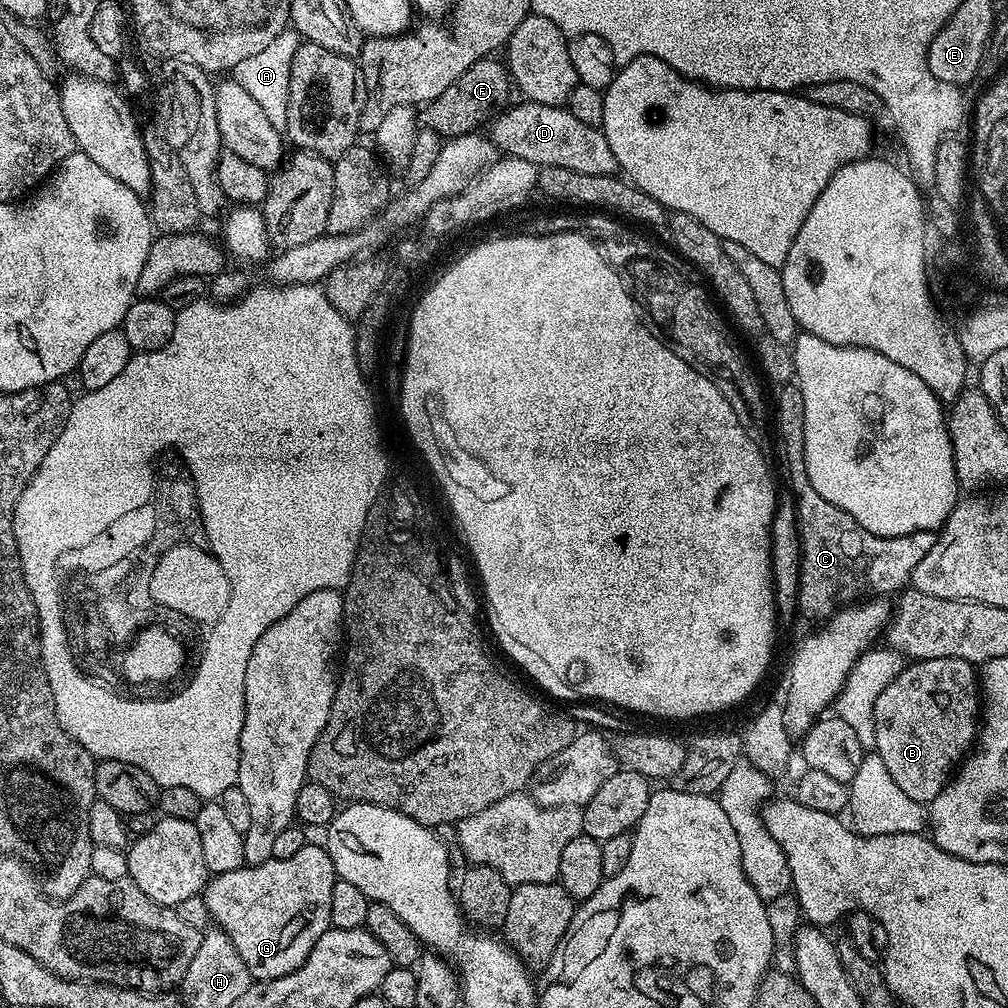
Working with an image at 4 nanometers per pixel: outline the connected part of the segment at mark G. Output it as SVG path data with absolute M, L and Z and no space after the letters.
M308 842L291 858L271 859L261 864L249 864L238 870L215 873L207 881L202 895L215 927L221 928L230 942L234 942L234 950L238 950L242 962L246 962L246 970L250 970L253 981L263 982L282 978L302 966L314 942L322 938L322 934L332 923L330 890L334 890L337 879L327 847L320 845L319 848Z

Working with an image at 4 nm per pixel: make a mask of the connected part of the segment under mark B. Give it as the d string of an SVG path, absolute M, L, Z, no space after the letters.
M930 658L929 660L918 660L909 663L894 678L894 682L890 682L890 686L886 686L886 690L882 690L882 694L878 694L878 702L874 702L874 734L876 735L875 755L882 758L886 770L890 770L890 774L894 778L894 782L898 782L898 786L902 790L902 794L906 794L910 798L914 798L914 802L928 806L932 800L939 794L952 779L958 765L969 755L970 749L973 747L974 741L978 736L978 717L982 712L982 692L978 687L978 672L973 664L966 662L962 658Z

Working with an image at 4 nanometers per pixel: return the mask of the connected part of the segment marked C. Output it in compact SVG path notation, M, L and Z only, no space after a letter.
M795 383L785 384L779 389L780 397L776 400L776 428L780 431L780 444L784 447L784 460L788 463L788 484L790 495L796 506L796 524L800 528L800 599L798 601L798 612L801 617L809 616L815 622L823 622L829 616L833 616L841 608L847 608L855 605L857 602L863 602L869 598L888 598L893 594L899 593L901 590L909 587L914 570L918 570L918 562L922 562L922 558L926 558L926 554L930 554L930 549L934 547L937 538L936 532L915 532L914 534L906 534L905 536L879 536L878 534L870 534L870 530L866 530L862 526L858 526L858 522L854 522L854 518L850 518L850 514L846 514L846 510L838 510L838 506L834 506L834 502L826 502L826 498L822 498L822 494L818 494L818 490L814 490L814 486L810 486L810 478L804 469L804 407L802 406L802 390Z

